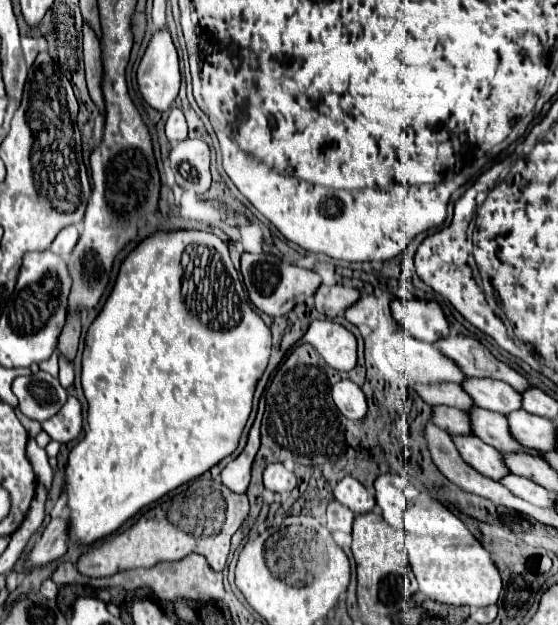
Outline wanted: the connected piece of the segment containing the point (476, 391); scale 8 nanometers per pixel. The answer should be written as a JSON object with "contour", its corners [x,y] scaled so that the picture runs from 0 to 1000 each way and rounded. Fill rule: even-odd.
{"contour":[[[842,606],[828,616],[857,651],[889,658],[896,664],[914,664],[918,658],[935,654],[935,632],[921,626],[910,613],[889,606]]]}

